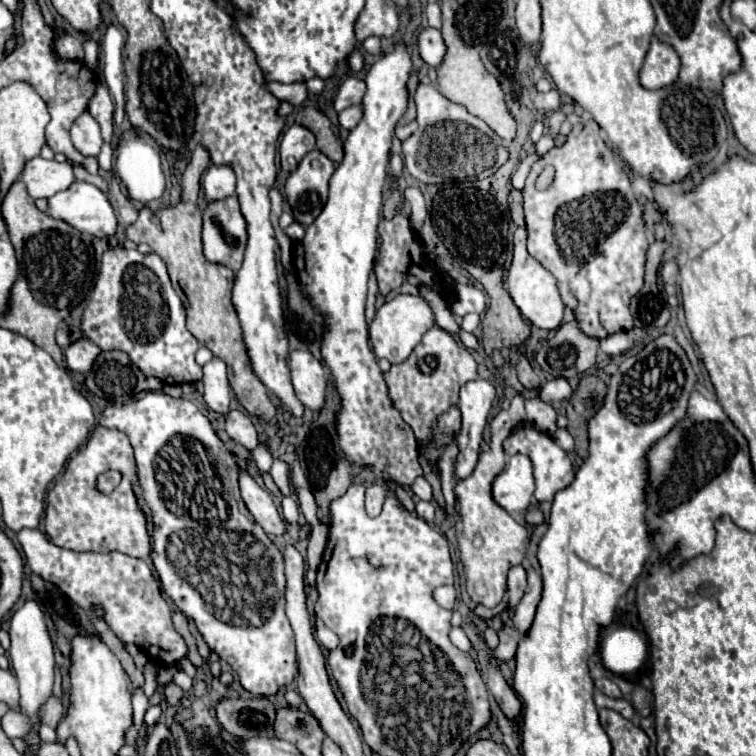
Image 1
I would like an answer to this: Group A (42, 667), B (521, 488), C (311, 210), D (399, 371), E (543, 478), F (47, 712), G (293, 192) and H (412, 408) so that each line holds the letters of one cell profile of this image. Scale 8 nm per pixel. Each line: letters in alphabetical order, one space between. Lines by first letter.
A
B
C G
D H
E
F

